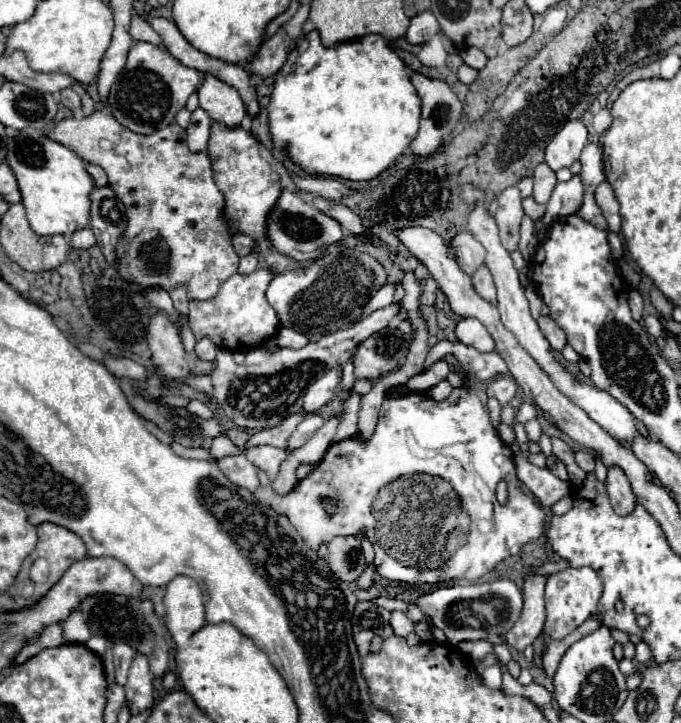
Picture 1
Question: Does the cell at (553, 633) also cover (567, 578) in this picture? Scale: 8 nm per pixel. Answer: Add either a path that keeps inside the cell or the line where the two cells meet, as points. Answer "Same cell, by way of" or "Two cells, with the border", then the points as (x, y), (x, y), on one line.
Same cell, by way of (550, 624), (567, 589), (573, 580)

